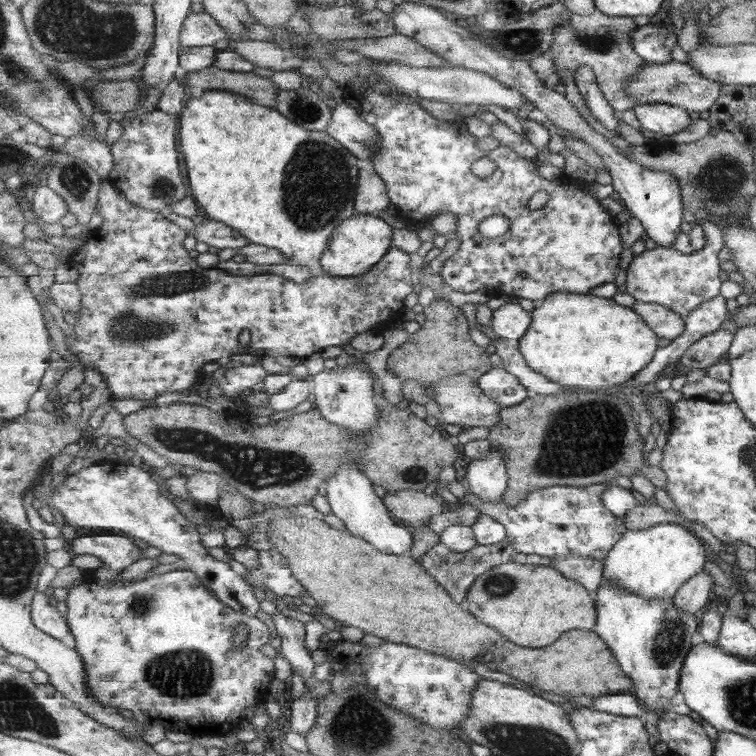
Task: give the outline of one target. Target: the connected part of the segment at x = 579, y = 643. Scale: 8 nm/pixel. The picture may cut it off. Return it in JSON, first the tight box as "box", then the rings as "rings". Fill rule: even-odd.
{"box":[264,510,635,699],"rings":[[[264,510],[276,515],[271,517],[267,530],[267,538],[272,548],[279,550],[279,553],[289,560],[295,578],[303,583],[303,586],[307,588],[307,593],[317,602],[315,610],[327,615],[338,625],[355,626],[361,631],[365,630],[365,634],[375,634],[383,638],[383,642],[389,640],[395,644],[407,644],[409,647],[431,651],[433,654],[457,660],[483,663],[493,671],[515,676],[515,679],[523,680],[535,688],[563,694],[563,696],[565,694],[591,696],[594,699],[603,695],[631,693],[635,686],[635,681],[623,671],[615,654],[595,632],[571,630],[563,634],[559,642],[547,648],[517,646],[511,640],[507,640],[499,630],[483,624],[481,619],[451,598],[447,590],[441,588],[441,583],[425,570],[418,559],[407,555],[385,554],[371,542],[356,537],[347,529],[333,528],[325,520],[309,520],[299,515],[289,516],[283,510]]]}

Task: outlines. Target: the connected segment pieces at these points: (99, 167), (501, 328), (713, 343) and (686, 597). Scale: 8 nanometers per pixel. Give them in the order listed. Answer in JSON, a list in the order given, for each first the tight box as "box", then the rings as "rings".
[{"box":[64,136,115,181],"rings":[[[75,136],[66,139],[64,149],[89,163],[101,175],[104,181],[109,179],[115,158],[112,148],[101,140],[91,136]]]},{"box":[491,302,532,343],"rings":[[[516,302],[501,305],[492,312],[491,328],[498,337],[518,343],[532,324],[532,311]]]},{"box":[681,329,734,370],"rings":[[[719,329],[696,342],[681,358],[681,365],[691,370],[708,370],[711,366],[728,359],[734,341],[733,332]]]},{"box":[673,571,717,614],"rings":[[[701,571],[678,590],[673,597],[675,605],[685,610],[686,614],[700,614],[699,610],[705,608],[705,604],[709,602],[713,594],[713,585],[717,583],[709,571]]]}]

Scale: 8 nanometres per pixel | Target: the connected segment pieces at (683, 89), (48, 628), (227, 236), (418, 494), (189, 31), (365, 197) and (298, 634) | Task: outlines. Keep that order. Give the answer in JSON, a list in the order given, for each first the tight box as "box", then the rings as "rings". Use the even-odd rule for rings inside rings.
[{"box":[627,61,723,113],"rings":[[[678,61],[667,64],[650,64],[643,66],[627,86],[627,95],[637,98],[637,105],[645,103],[667,103],[683,107],[691,113],[700,113],[709,110],[718,101],[723,92],[723,85],[703,76],[701,71],[691,66],[691,63]]]},{"box":[31,591,76,648],"rings":[[[49,591],[35,593],[31,617],[35,626],[38,626],[43,632],[75,648],[76,639],[68,625],[68,618],[61,616],[57,606],[49,602]]]},{"box":[192,217,250,250],"rings":[[[209,217],[206,220],[203,219],[200,224],[195,224],[192,236],[196,238],[196,241],[205,242],[208,246],[217,249],[234,248],[237,250],[250,243],[243,233],[235,230],[235,227],[227,226],[227,223]]]},{"box":[383,490,452,526],"rings":[[[405,490],[386,493],[383,500],[394,516],[407,526],[423,526],[431,516],[452,507],[431,491]]]},{"box":[182,13,231,48],"rings":[[[192,13],[183,24],[182,48],[193,46],[215,46],[221,40],[231,39],[229,31],[218,24],[211,14]]]},{"box":[355,165,390,214],"rings":[[[361,165],[358,176],[358,193],[355,208],[358,214],[371,214],[377,210],[386,210],[390,195],[382,176],[368,165]]]},{"box":[272,611,315,680],"rings":[[[277,611],[272,617],[276,633],[281,637],[281,653],[293,665],[293,673],[298,673],[303,680],[314,678],[315,660],[305,648],[305,622],[285,616]]]}]

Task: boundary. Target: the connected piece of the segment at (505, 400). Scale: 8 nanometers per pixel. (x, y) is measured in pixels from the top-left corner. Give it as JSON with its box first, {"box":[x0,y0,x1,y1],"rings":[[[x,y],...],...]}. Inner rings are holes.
{"box":[477,367,531,408],"rings":[[[494,367],[477,382],[478,386],[502,408],[518,406],[531,395],[519,378],[502,367]]]}

